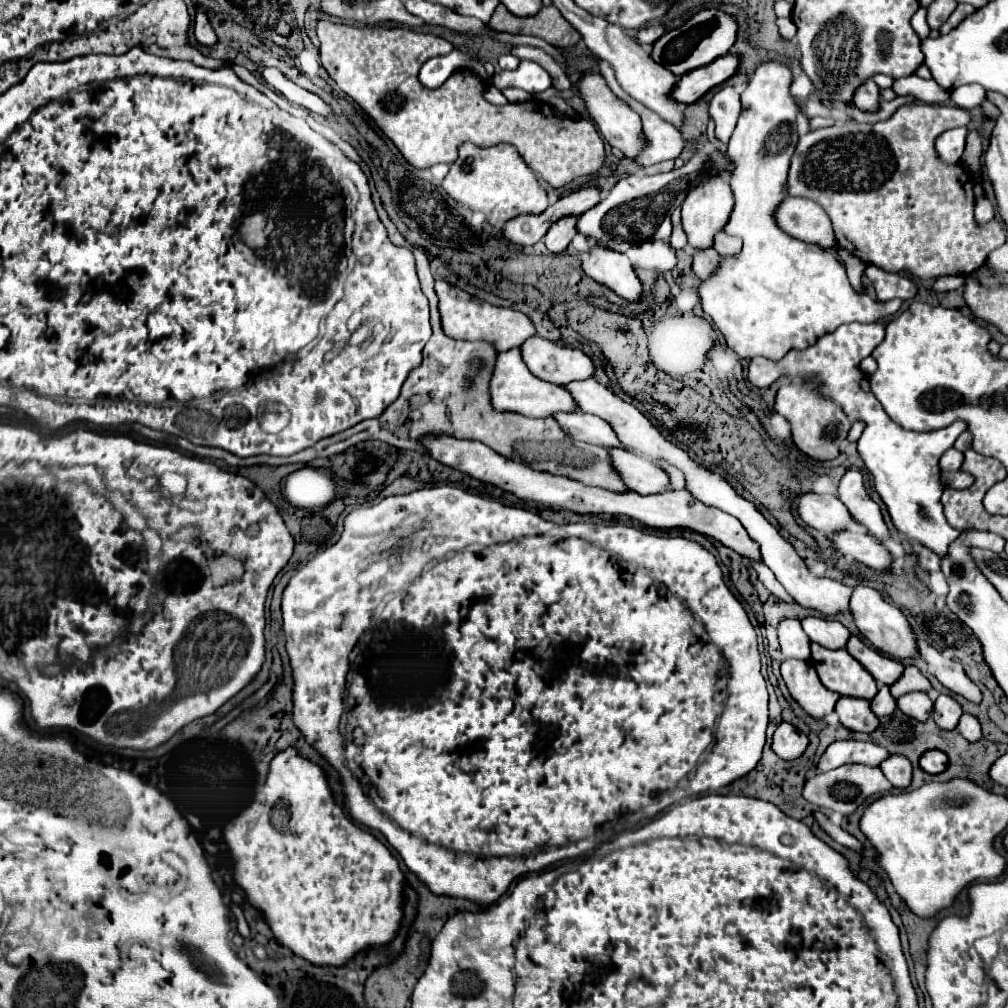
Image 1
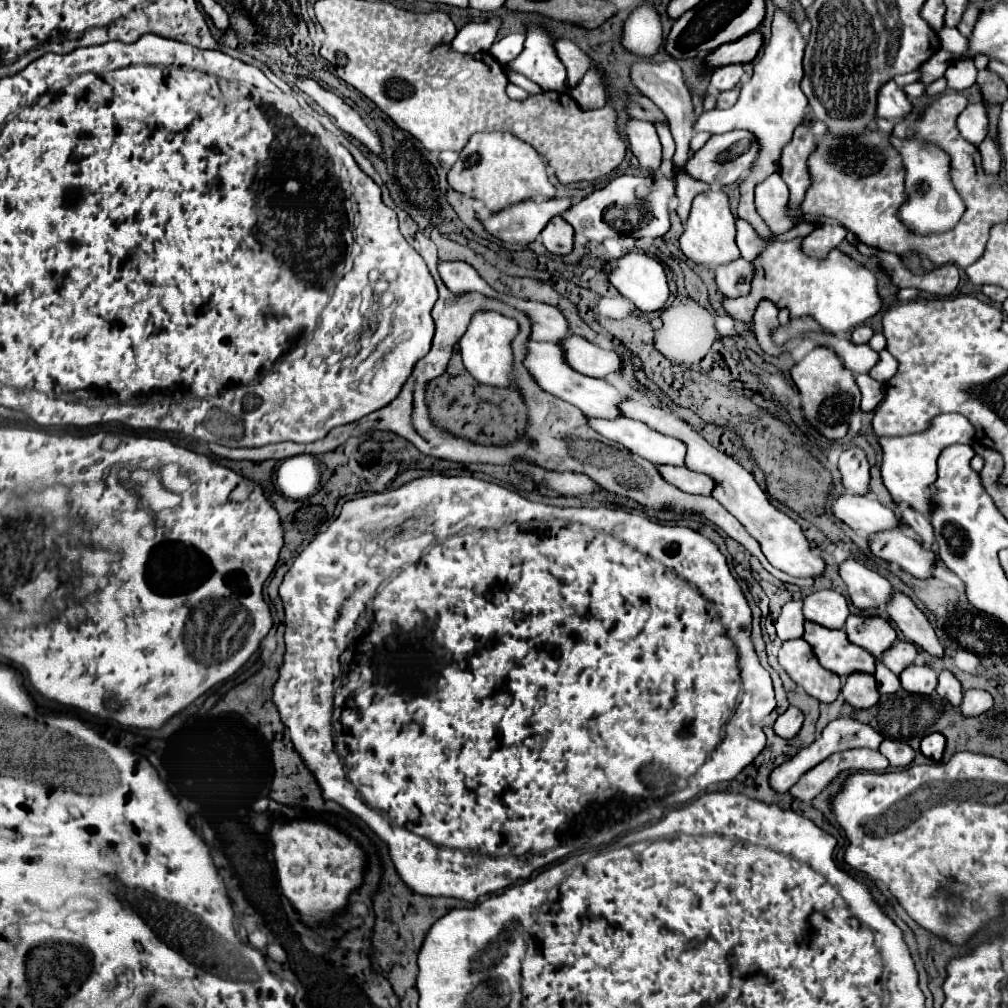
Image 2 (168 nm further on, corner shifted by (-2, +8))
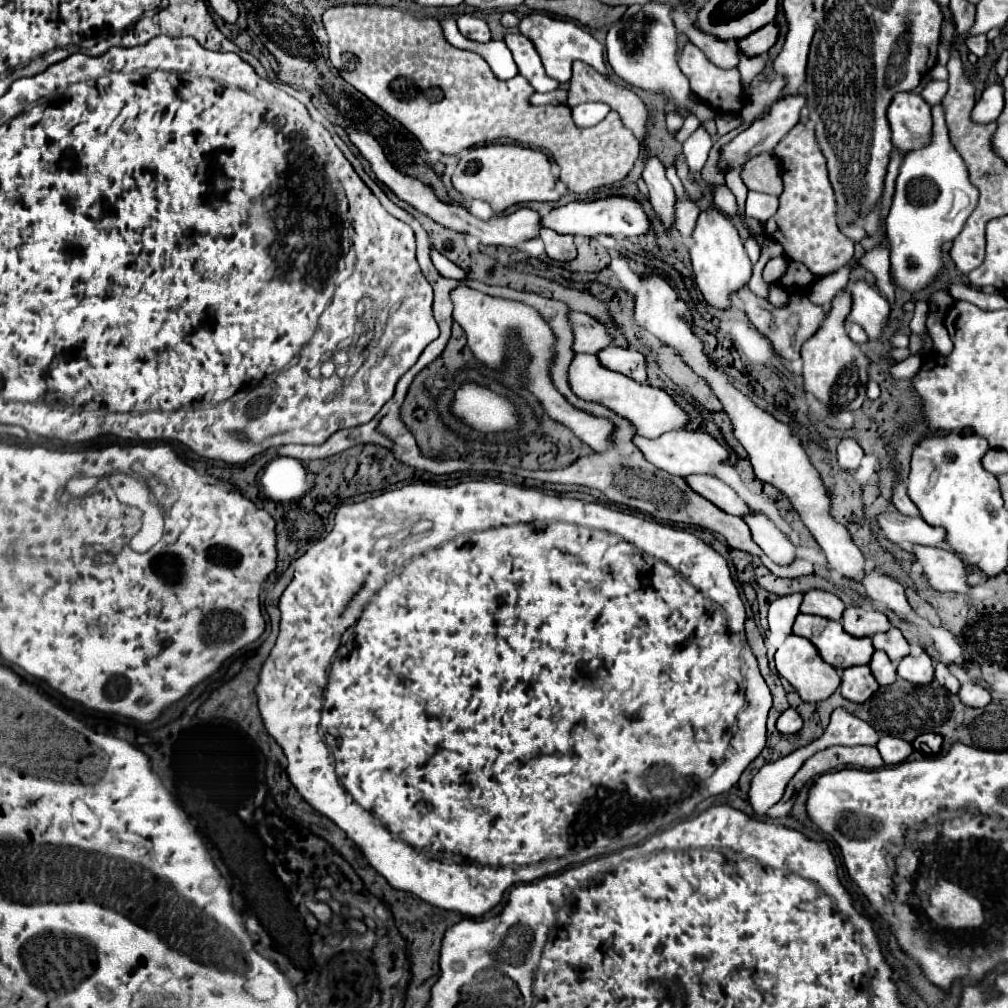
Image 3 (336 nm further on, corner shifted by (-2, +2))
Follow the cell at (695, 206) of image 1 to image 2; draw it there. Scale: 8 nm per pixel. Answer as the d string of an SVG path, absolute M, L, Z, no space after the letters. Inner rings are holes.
M707 189L693 199L691 215L685 223L685 233L681 235L681 251L691 261L703 265L723 265L739 259L739 249L735 245L735 215L729 197L721 189Z

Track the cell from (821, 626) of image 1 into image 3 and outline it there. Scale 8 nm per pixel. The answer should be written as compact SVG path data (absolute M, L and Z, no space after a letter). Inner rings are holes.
M811 589L803 595L803 603L801 603L801 613L809 613L809 615L821 615L827 619L835 619L839 621L843 615L845 603L823 589Z

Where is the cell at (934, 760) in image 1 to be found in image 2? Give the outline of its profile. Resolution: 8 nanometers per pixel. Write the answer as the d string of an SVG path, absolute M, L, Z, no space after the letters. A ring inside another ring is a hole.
M931 733L931 735L927 735L927 737L921 741L921 753L923 753L927 759L941 761L943 751L945 751L945 737L939 735L939 733Z

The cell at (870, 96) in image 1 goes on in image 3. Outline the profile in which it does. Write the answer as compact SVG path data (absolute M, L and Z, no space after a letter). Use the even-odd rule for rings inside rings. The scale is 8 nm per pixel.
M897 93L889 105L887 111L887 119L891 123L891 131L893 131L893 147L901 153L907 155L907 151L915 151L919 147L929 145L931 141L931 127L933 127L933 119L931 119L931 105L915 93Z

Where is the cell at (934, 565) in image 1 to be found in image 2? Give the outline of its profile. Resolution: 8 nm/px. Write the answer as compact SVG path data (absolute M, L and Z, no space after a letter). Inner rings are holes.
M907 507L907 509L903 509L903 521L915 529L915 533L923 539L925 545L933 545L933 527L931 527L929 517L915 513L915 509Z

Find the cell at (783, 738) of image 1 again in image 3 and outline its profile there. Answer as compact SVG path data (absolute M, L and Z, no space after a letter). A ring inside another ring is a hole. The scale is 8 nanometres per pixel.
M789 707L787 711L783 711L783 713L779 715L779 719L777 719L777 729L779 729L779 733L793 735L793 733L797 733L801 727L803 727L801 715L799 715L795 709L791 709L791 707Z

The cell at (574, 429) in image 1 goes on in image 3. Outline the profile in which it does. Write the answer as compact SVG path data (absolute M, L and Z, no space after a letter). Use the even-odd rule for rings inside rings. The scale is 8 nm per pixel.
M669 431L657 439L635 437L635 443L643 451L643 455L649 463L653 463L655 467L659 467L671 475L679 475L679 477L715 475L713 467L729 461L729 451L717 439L713 439L711 435L707 435L703 431Z

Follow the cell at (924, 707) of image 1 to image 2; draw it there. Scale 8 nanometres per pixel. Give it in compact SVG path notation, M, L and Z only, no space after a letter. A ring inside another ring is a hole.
M911 665L899 675L899 679L901 679L903 689L911 691L911 693L931 695L937 687L937 675L927 665Z

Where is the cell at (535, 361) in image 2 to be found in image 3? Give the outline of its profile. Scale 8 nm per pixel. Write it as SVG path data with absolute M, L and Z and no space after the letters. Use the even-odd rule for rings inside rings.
M583 353L575 355L575 359L569 367L569 383L581 399L599 401L601 405L605 405L605 407L613 409L615 413L633 421L641 437L653 439L653 437L659 437L673 429L685 429L691 423L689 413L681 405L677 405L675 399L667 391L651 387L647 383L637 383L637 381L625 377L623 373L603 369L603 365L599 365L599 359L595 355L583 355Z

